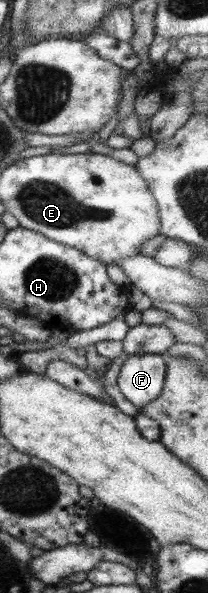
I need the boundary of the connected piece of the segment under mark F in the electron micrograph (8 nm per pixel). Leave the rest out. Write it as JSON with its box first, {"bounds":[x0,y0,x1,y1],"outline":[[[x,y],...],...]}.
{"bounds":[117,354,167,410],"outline":[[[159,354],[129,355],[122,365],[117,385],[122,395],[138,410],[163,391],[167,366]]]}

